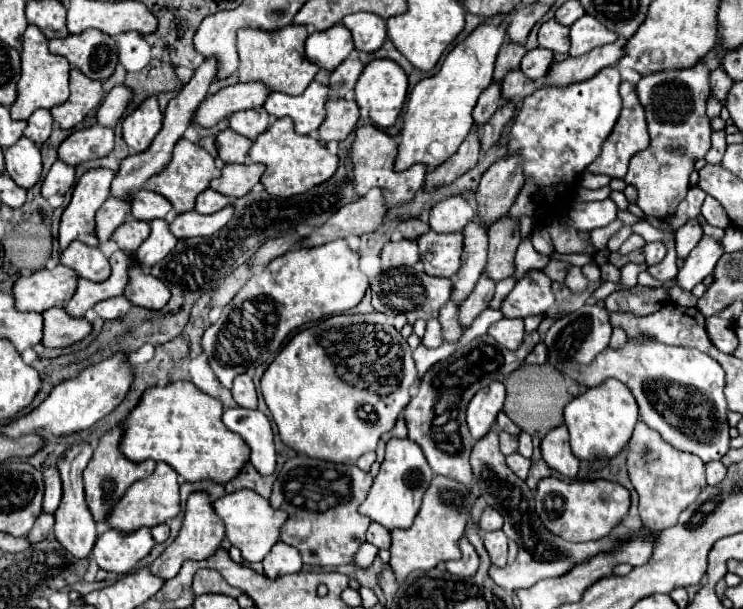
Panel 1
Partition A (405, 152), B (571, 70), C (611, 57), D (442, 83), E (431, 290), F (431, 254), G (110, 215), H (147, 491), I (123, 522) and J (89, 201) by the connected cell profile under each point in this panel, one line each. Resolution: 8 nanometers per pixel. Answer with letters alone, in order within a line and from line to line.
A D
B C
E
F
G
H I
J

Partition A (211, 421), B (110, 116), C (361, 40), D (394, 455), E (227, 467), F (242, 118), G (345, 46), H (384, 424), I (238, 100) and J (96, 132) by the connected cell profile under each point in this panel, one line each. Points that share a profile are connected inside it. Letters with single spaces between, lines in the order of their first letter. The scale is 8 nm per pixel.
A E
B
C
D
F
G
H
I
J

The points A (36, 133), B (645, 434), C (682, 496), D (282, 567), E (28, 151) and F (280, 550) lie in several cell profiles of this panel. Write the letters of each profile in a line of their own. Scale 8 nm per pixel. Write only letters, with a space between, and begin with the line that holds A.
A
B C
D F
E

